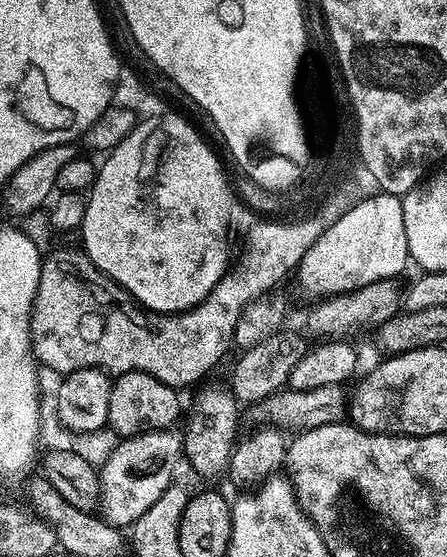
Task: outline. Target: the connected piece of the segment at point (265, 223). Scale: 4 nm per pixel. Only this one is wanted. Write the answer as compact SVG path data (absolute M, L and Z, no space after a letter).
M324 216L300 218L297 222L284 220L256 220L248 236L248 267L237 275L229 273L193 310L183 314L157 314L153 319L134 301L131 294L108 278L94 265L87 254L76 250L60 250L40 263L40 283L32 305L32 352L41 367L49 366L63 376L75 370L94 368L109 376L119 376L137 370L146 372L162 384L183 388L200 381L216 364L224 352L224 345L233 341L235 325L250 302L265 295L271 286L295 271L306 252L322 236L329 225Z

